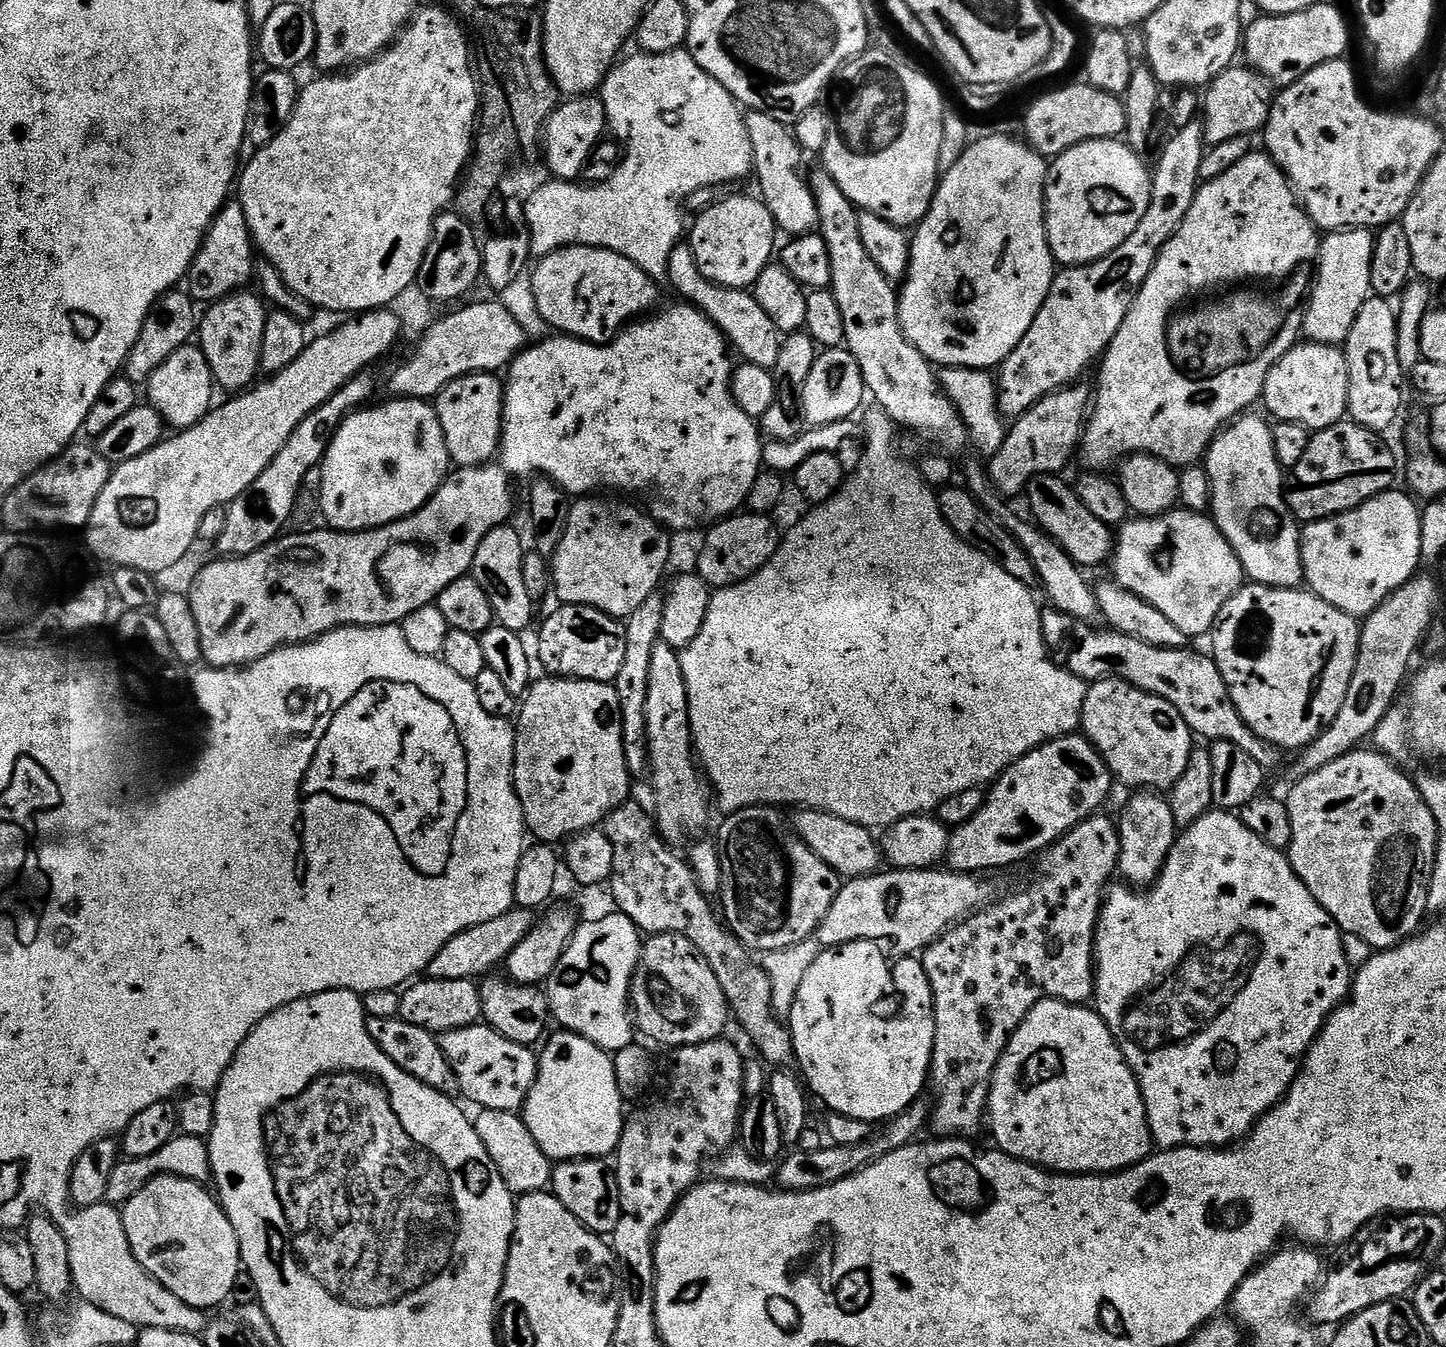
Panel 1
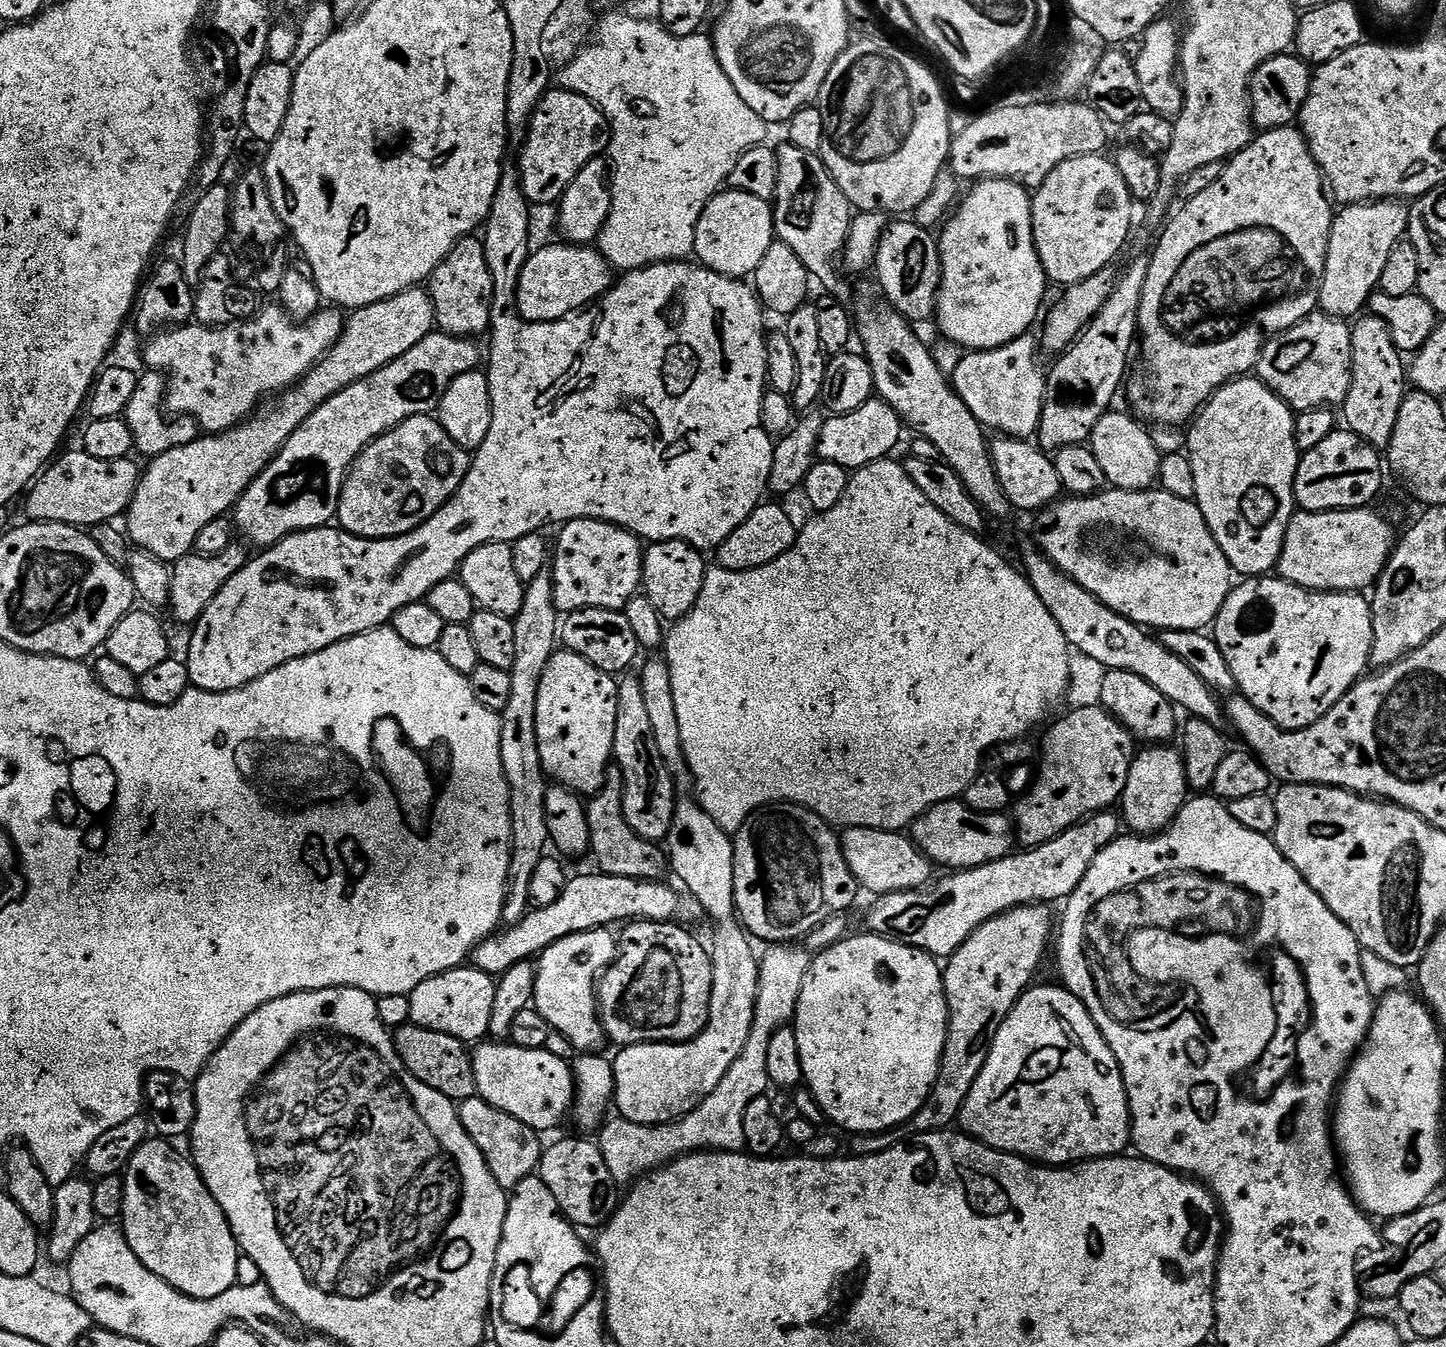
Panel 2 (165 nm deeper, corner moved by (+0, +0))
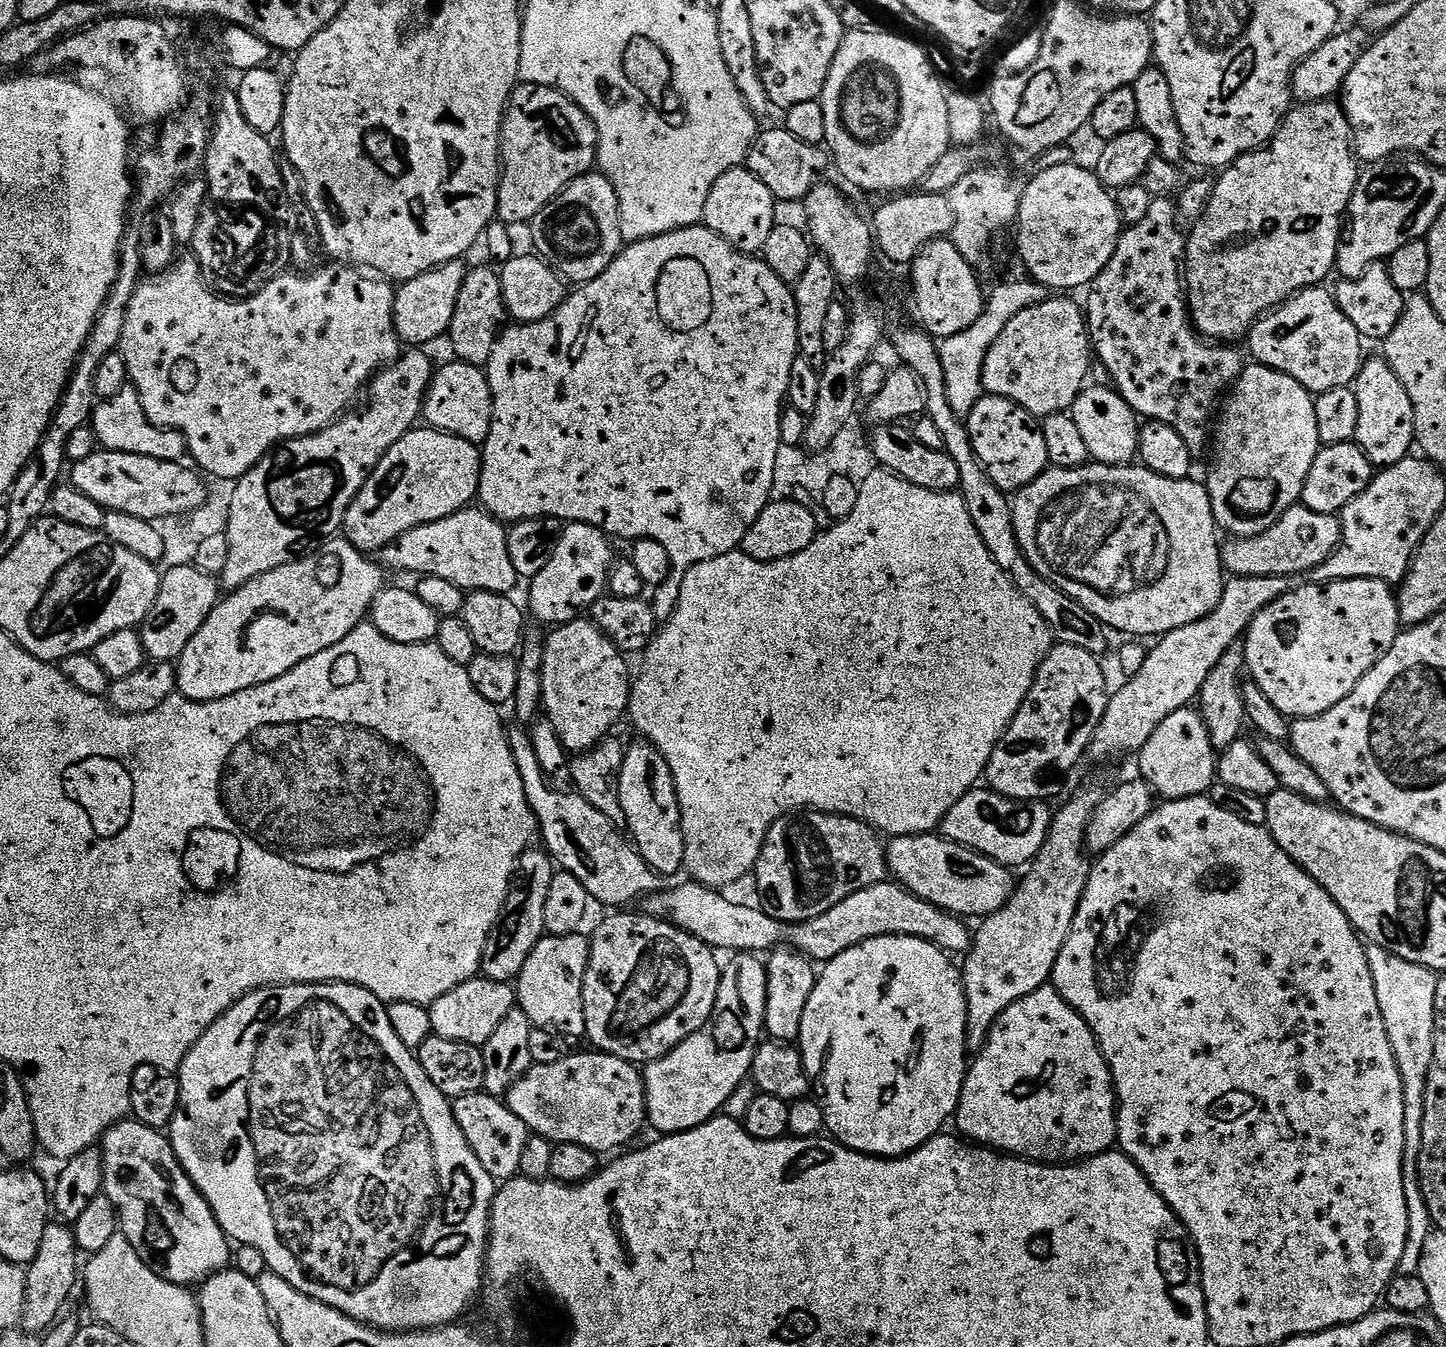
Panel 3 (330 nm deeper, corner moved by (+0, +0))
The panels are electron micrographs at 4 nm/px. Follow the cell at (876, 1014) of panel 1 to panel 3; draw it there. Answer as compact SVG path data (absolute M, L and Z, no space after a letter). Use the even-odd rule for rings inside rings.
M879 936L838 954L838 958L827 961L819 969L814 994L810 994L810 1002L806 1002L806 1014L802 1014L798 1047L801 1056L804 1057L804 1069L809 1081L814 1085L815 1091L816 1088L820 1091L818 1099L824 1107L825 1129L848 1148L867 1156L904 1156L915 1148L920 1148L928 1140L941 1135L943 1128L940 1127L955 1117L960 1095L964 1093L964 1079L968 1077L970 1049L964 978L961 969L957 965L956 968L952 965L952 960L953 957L949 953L931 940L923 940L917 936Z

